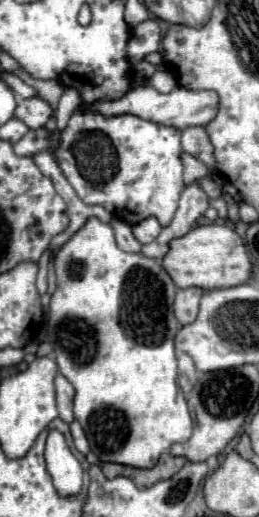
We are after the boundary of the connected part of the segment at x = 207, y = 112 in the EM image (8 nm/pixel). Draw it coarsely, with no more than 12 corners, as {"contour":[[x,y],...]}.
{"contour":[[136,85],[120,99],[84,105],[186,129],[216,117],[214,91]]}

